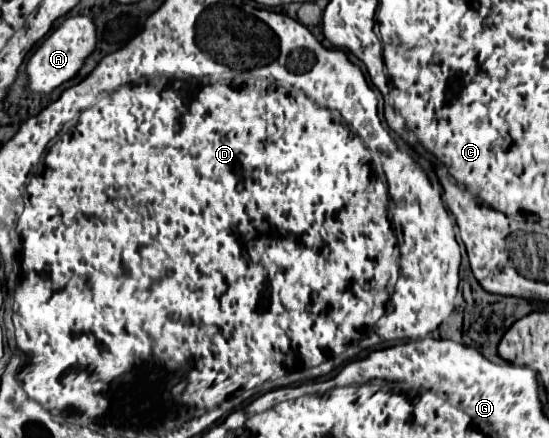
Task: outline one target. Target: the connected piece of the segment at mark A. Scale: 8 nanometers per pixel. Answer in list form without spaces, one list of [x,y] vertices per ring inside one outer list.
[[[69,17],[65,19],[51,35],[41,43],[41,47],[33,53],[27,63],[29,89],[35,93],[51,93],[61,83],[73,79],[81,69],[85,57],[95,49],[95,23],[89,17]]]

